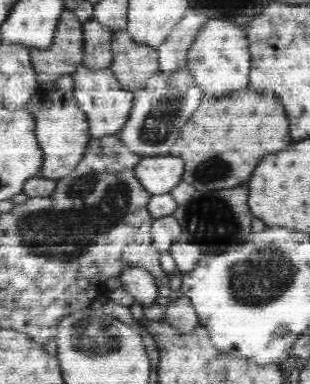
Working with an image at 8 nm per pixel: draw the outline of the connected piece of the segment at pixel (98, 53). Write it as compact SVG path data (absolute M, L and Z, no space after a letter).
M95 19L84 22L84 58L82 65L97 71L107 69L113 61L114 32Z

